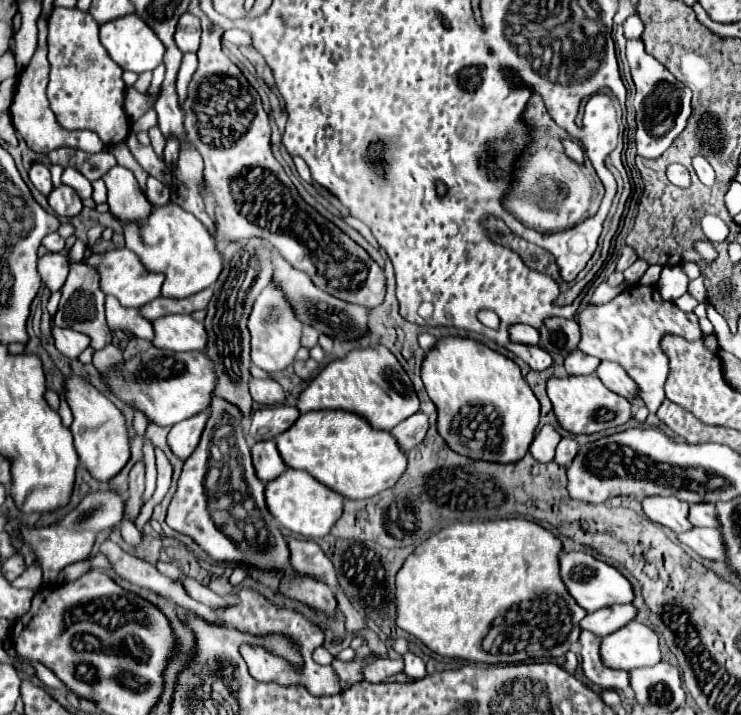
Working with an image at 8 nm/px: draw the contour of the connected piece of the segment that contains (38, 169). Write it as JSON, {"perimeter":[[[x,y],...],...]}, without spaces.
{"perimeter":[[[32,165],[30,169],[30,181],[34,183],[34,187],[42,193],[42,195],[48,195],[52,191],[52,179],[50,179],[50,169],[46,165]]]}

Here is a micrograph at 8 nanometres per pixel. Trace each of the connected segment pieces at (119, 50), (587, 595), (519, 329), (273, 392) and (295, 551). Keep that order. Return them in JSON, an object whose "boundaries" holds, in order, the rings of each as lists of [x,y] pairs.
{"boundaries":[[[[126,15],[114,21],[108,21],[100,25],[100,41],[108,49],[108,55],[124,69],[124,71],[134,71],[134,73],[144,73],[144,71],[154,71],[162,59],[164,59],[164,45],[156,37],[156,33],[136,15]]],[[[562,553],[560,555],[560,575],[562,575],[570,595],[588,613],[602,609],[602,607],[616,605],[616,603],[632,603],[634,601],[634,589],[632,589],[630,581],[618,569],[592,557],[590,553]]],[[[512,325],[510,327],[510,337],[516,343],[526,343],[526,345],[538,345],[538,329],[528,327],[528,325]]],[[[250,379],[250,395],[260,405],[284,403],[284,391],[274,379]]],[[[288,539],[288,549],[290,549],[292,567],[296,571],[316,577],[316,579],[322,579],[326,585],[336,587],[338,581],[336,581],[336,573],[332,569],[332,563],[314,541]]]]}

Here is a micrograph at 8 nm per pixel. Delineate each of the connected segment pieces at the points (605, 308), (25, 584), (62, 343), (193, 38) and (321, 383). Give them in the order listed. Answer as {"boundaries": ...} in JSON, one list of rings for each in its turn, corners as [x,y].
{"boundaries":[[[[632,285],[618,297],[602,305],[588,305],[578,315],[582,339],[578,349],[598,359],[620,363],[628,377],[638,387],[638,397],[644,401],[650,413],[656,413],[660,401],[664,401],[664,383],[668,377],[668,357],[660,349],[664,335],[678,335],[686,341],[698,341],[702,337],[698,317],[694,313],[680,311],[674,303],[664,301],[656,287]]],[[[34,561],[24,573],[17,579],[11,582],[15,588],[29,588],[35,590],[41,586],[42,583],[42,569],[38,561]]],[[[54,327],[52,333],[54,333],[54,339],[56,339],[56,349],[62,355],[70,357],[70,359],[76,359],[90,345],[90,337],[78,333],[74,329],[58,329],[58,327]]],[[[184,13],[176,27],[176,45],[186,51],[198,51],[200,45],[200,19],[192,13]]],[[[360,347],[350,351],[346,357],[328,363],[300,393],[298,411],[318,411],[318,409],[344,409],[364,417],[376,429],[390,431],[400,421],[408,419],[420,409],[418,397],[414,393],[410,377],[400,367],[398,359],[384,347]]]]}

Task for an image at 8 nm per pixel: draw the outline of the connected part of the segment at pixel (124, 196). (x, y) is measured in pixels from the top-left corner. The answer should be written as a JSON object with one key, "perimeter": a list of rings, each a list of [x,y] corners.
{"perimeter":[[[116,165],[102,179],[108,187],[110,213],[120,217],[122,221],[134,221],[150,215],[152,207],[148,199],[142,195],[138,181],[130,169]]]}

